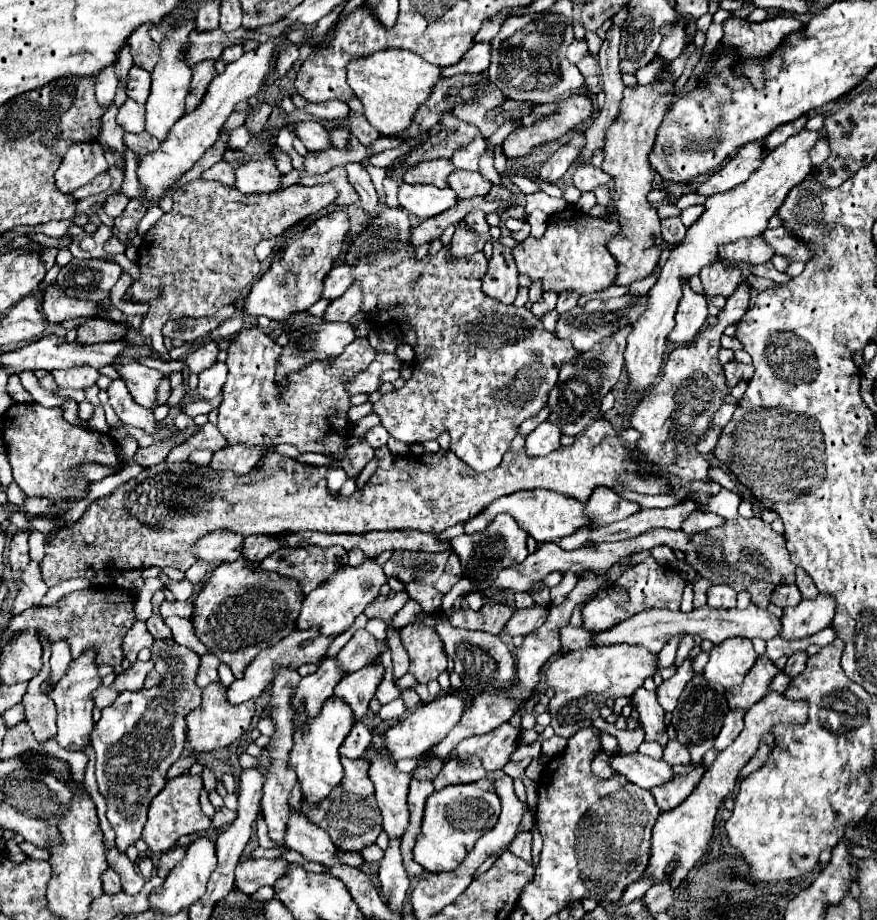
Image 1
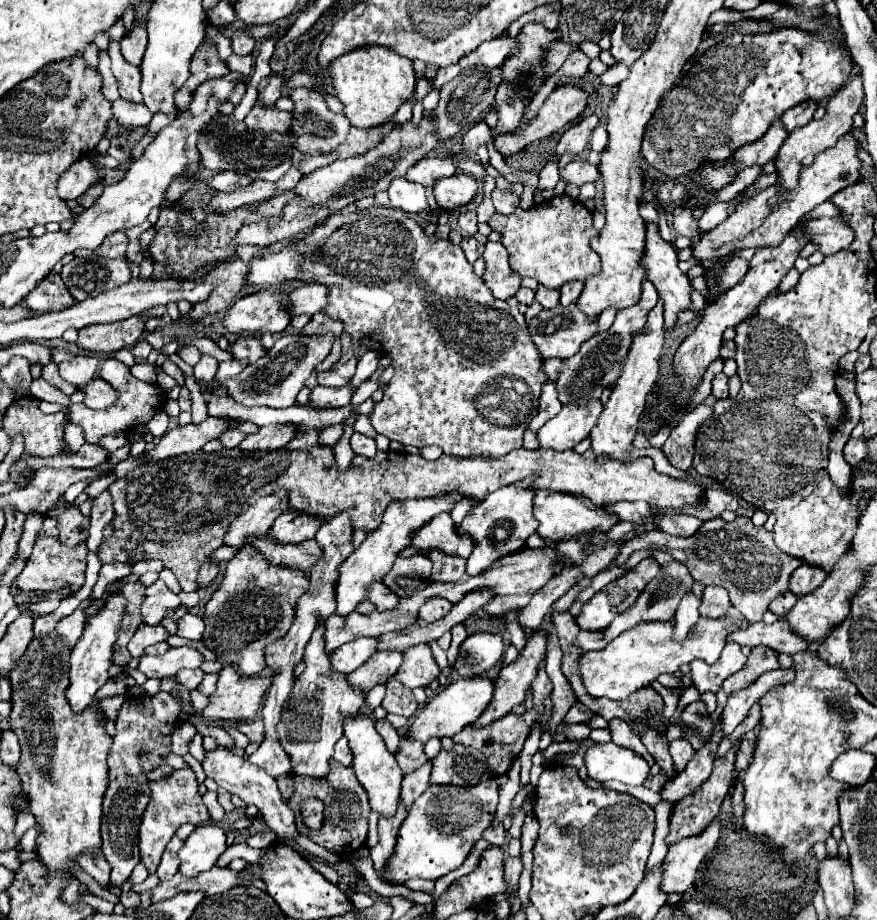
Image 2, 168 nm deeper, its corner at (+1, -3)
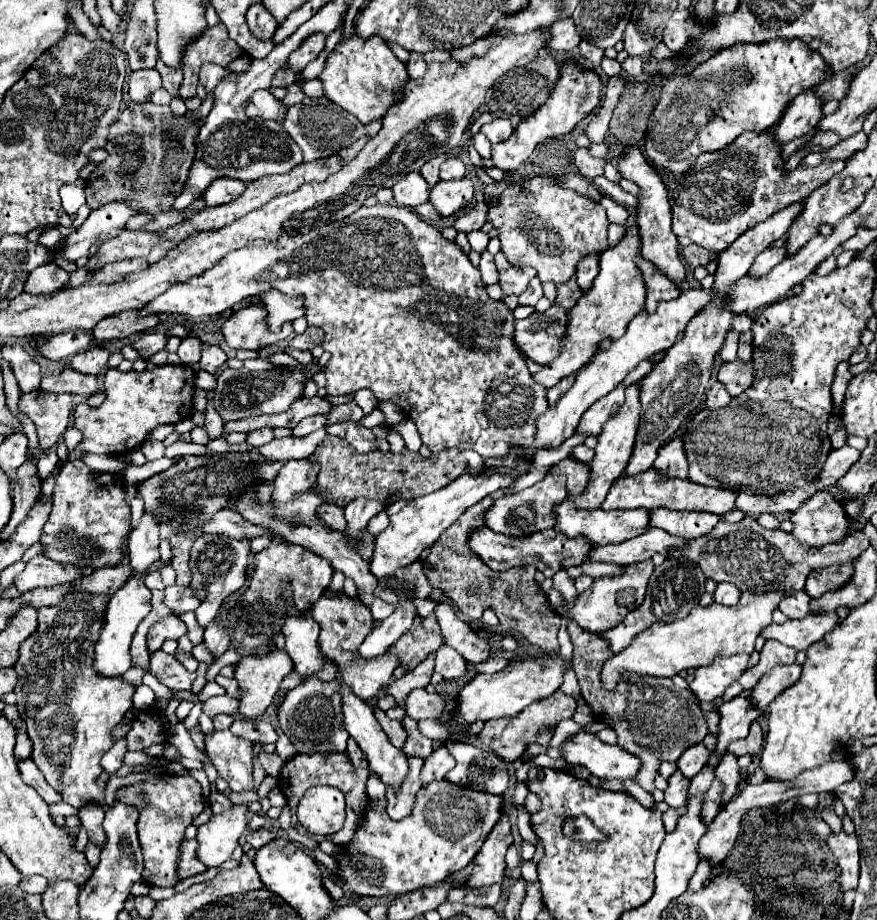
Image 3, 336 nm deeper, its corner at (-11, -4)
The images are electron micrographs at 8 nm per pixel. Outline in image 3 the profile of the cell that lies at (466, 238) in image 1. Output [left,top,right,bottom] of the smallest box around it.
[478,250,498,286]

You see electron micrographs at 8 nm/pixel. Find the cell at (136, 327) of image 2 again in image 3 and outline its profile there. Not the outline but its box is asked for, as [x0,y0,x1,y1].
[92,310,160,344]

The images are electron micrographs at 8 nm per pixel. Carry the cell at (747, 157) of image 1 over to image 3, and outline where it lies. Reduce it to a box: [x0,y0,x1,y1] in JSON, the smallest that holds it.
[774,90,824,144]

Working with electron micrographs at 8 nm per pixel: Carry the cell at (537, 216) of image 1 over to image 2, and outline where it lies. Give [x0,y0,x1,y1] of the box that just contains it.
[538,157,560,191]

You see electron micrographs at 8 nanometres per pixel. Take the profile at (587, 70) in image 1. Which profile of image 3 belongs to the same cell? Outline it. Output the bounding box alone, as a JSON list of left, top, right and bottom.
[578,40,604,68]

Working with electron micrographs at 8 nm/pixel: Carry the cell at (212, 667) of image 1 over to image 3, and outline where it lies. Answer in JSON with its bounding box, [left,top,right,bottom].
[150,650,196,690]

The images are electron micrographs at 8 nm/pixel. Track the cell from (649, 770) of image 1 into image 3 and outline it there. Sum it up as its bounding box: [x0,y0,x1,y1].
[564,732,640,780]

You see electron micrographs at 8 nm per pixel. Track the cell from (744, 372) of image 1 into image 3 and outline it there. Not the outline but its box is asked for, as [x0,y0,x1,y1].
[706,382,732,410]

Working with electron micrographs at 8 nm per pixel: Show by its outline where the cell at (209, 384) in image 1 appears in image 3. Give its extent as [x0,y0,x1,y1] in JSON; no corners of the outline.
[200,344,226,374]

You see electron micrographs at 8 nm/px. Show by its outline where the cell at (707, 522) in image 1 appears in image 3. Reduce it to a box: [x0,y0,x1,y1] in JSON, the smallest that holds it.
[652,510,720,538]

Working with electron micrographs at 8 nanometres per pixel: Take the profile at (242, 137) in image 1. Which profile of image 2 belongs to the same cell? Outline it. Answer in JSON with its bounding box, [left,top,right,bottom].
[244,99,292,135]

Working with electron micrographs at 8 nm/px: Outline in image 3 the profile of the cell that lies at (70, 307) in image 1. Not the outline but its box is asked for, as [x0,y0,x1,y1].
[24,264,70,296]

